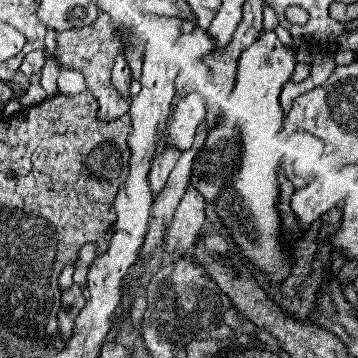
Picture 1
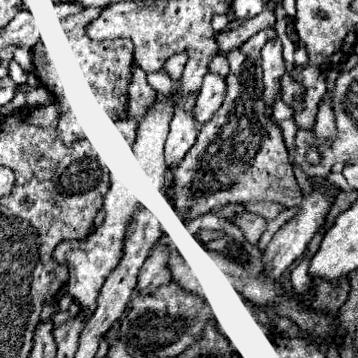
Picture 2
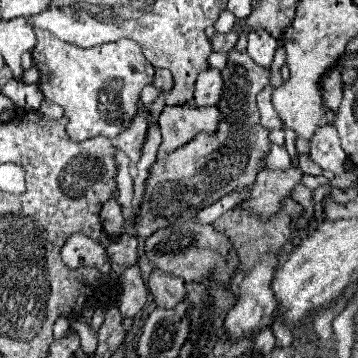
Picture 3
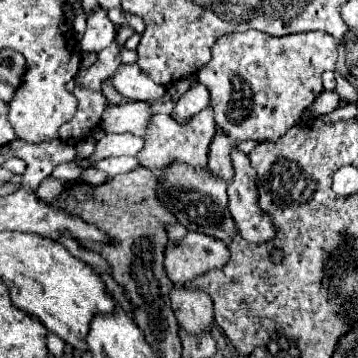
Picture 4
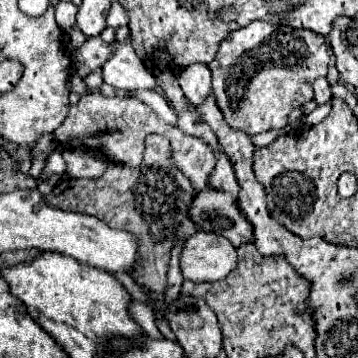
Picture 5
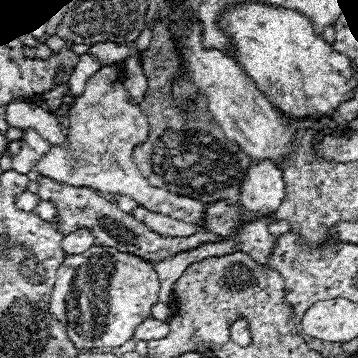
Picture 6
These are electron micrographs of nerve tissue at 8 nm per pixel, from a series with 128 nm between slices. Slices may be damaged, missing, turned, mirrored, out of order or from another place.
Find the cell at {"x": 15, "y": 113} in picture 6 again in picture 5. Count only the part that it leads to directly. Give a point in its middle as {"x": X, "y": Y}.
{"x": 159, "y": 106}

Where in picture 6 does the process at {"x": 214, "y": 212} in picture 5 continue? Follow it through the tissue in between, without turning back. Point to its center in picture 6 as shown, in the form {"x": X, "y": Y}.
{"x": 257, "y": 240}

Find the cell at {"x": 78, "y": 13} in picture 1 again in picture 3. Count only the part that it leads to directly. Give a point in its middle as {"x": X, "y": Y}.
{"x": 12, "y": 39}

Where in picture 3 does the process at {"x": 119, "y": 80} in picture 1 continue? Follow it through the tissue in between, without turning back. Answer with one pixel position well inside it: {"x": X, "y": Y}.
{"x": 133, "y": 140}

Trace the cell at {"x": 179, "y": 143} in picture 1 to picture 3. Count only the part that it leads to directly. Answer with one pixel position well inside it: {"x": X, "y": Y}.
{"x": 209, "y": 90}

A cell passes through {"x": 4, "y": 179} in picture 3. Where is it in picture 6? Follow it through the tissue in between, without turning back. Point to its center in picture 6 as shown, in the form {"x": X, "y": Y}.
{"x": 240, "y": 331}

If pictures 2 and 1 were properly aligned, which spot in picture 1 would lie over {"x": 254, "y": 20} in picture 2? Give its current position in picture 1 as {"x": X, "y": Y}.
{"x": 237, "y": 25}

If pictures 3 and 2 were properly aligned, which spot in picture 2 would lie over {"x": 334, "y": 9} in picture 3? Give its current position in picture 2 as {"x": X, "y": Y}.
{"x": 343, "y": 4}

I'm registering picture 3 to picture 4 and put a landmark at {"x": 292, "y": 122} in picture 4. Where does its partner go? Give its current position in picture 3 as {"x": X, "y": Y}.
{"x": 65, "y": 122}

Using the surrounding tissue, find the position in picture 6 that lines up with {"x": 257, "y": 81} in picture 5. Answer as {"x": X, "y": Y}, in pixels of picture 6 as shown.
{"x": 112, "y": 286}

